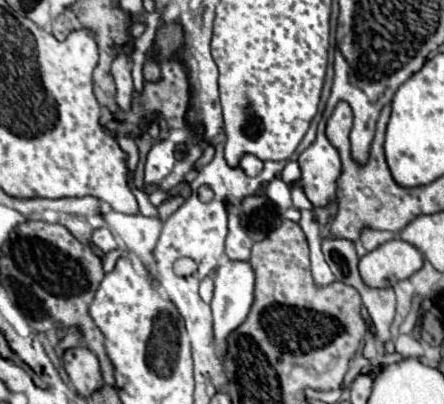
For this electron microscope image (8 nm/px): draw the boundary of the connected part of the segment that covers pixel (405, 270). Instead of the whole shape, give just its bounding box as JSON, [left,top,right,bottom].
[360,239,422,287]

